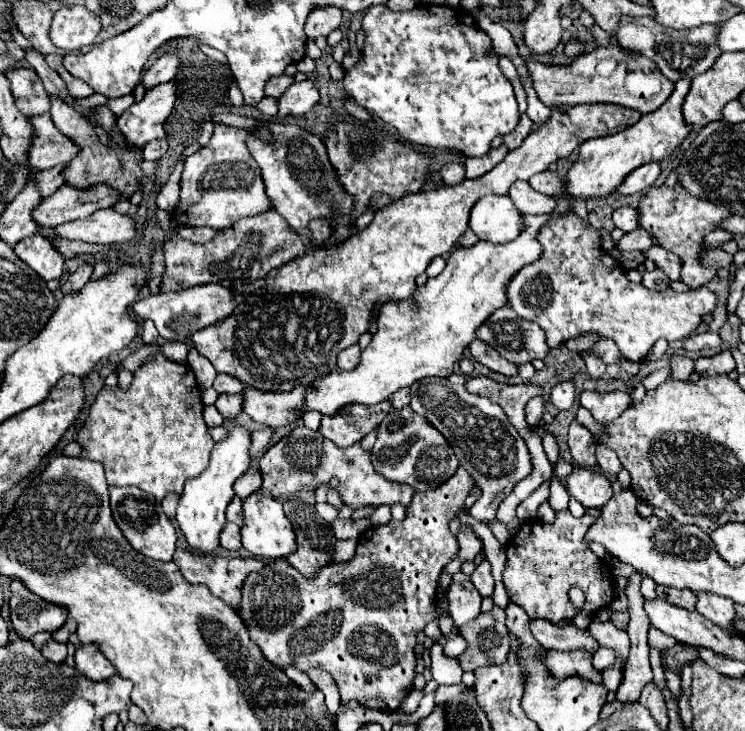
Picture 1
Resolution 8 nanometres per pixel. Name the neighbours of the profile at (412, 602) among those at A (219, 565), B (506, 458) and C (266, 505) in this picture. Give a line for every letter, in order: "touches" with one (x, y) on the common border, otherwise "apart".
A: touches (245, 578)
B: touches (469, 473)
C: touches (275, 558)

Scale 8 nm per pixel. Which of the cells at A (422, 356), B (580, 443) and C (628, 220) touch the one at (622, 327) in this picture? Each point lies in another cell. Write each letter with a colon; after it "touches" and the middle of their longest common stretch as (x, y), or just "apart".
A: touches (538, 257)
B: apart
C: apart

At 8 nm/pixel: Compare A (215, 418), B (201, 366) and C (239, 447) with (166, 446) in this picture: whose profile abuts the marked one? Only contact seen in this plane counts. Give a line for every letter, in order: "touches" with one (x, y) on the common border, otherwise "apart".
A: touches (203, 418)
B: touches (194, 376)
C: touches (201, 472)

